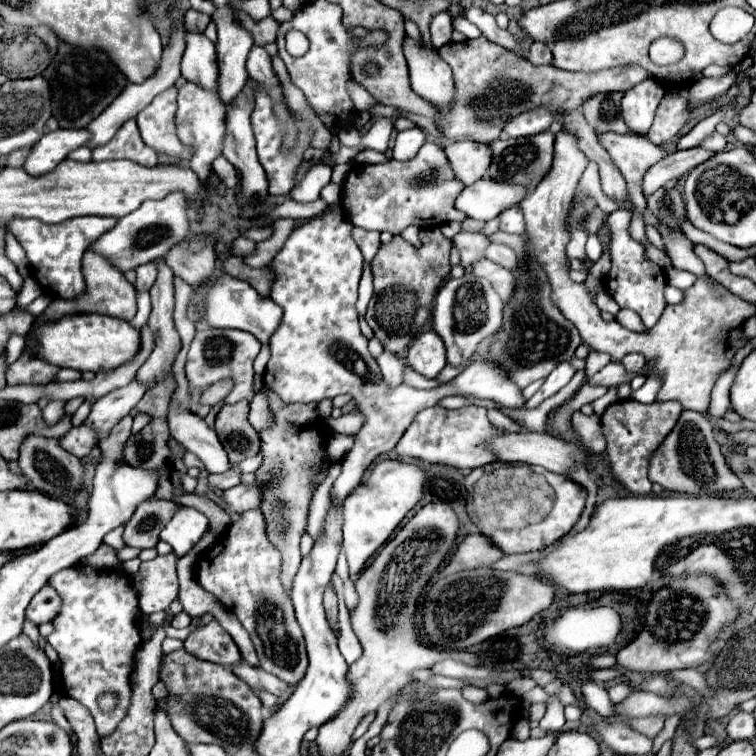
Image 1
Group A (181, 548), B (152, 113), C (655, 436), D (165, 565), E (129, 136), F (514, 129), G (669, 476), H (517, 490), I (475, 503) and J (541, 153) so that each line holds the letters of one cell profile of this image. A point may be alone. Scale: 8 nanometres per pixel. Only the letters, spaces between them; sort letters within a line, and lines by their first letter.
A
B
C
D
E
F
G
H I
J

